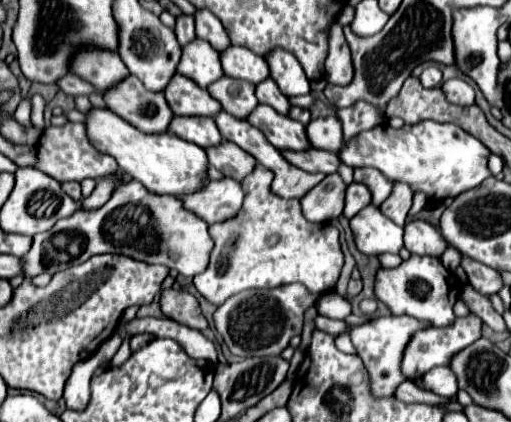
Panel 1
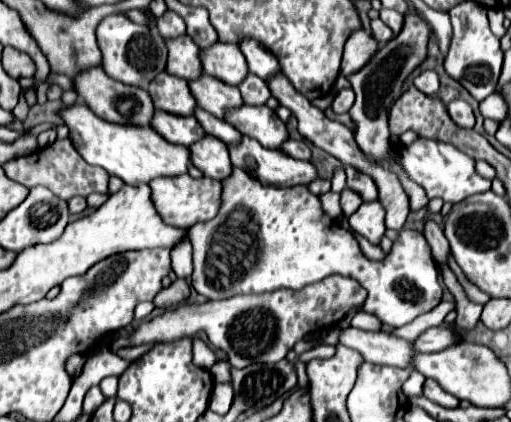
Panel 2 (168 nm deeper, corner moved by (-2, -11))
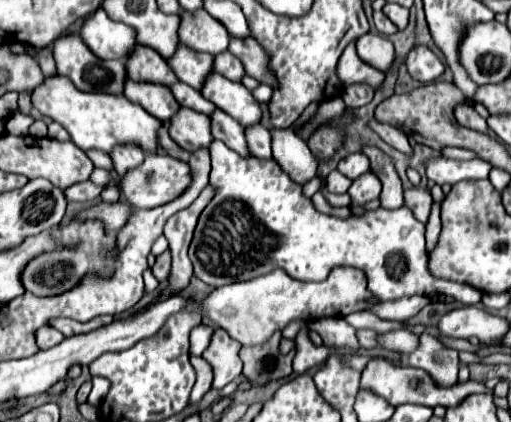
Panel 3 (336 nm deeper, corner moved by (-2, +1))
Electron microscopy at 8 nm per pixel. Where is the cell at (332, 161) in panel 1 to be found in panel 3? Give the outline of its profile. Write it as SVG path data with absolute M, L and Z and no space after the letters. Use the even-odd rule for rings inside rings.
M217 110L215 114L211 114L211 134L215 140L225 142L229 148L239 152L239 156L251 158L243 124L239 124L235 118L227 116L223 110Z

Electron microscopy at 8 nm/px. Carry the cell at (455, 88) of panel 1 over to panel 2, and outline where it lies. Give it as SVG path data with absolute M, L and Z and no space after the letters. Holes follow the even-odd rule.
M453 100L447 104L449 116L453 118L453 122L461 128L473 128L475 126L475 116L471 106L465 100Z

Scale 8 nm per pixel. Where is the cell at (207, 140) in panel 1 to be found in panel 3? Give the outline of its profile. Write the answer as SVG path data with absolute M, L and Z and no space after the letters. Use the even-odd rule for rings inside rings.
M127 80L125 84L125 96L143 106L151 116L159 118L161 122L171 120L179 112L179 102L173 98L171 90L167 90L161 84L139 84L133 80Z

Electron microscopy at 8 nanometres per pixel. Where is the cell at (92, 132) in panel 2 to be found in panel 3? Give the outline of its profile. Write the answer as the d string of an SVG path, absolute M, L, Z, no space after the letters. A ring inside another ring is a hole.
M53 76L33 90L31 102L43 116L49 116L51 120L59 122L71 134L71 140L85 152L101 150L111 154L113 148L121 144L137 146L145 154L159 154L161 150L157 138L157 130L163 126L161 120L147 114L139 104L129 102L125 96L81 92L71 84L69 78Z

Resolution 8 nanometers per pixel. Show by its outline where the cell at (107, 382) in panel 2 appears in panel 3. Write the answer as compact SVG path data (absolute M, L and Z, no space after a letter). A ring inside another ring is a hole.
M97 376L97 378L93 378L91 400L87 400L87 402L89 402L89 404L93 404L93 406L99 406L99 402L101 402L101 400L107 396L109 388L111 388L111 382L109 382L107 378L103 378L103 376Z

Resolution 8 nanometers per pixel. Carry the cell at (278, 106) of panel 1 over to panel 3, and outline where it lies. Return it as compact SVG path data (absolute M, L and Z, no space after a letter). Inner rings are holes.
M223 52L223 54L215 56L215 70L235 82L241 82L241 78L245 76L241 60L237 56L233 56L231 52Z

